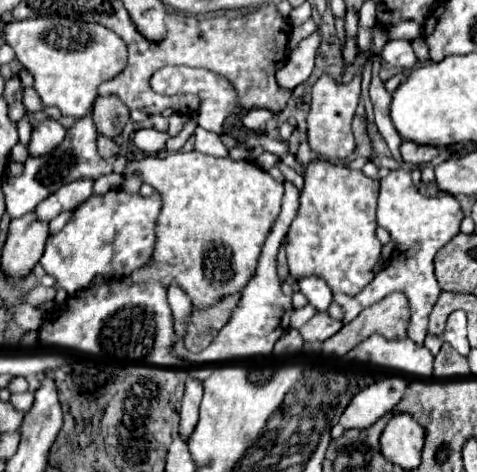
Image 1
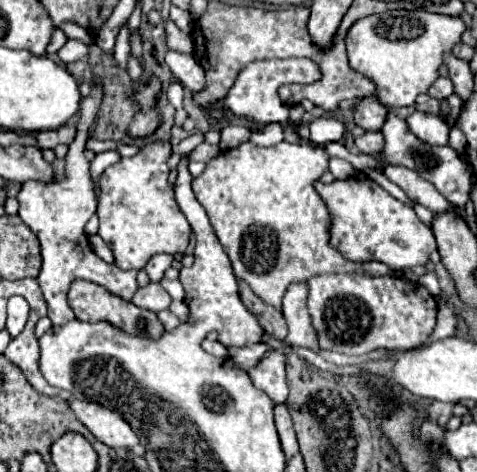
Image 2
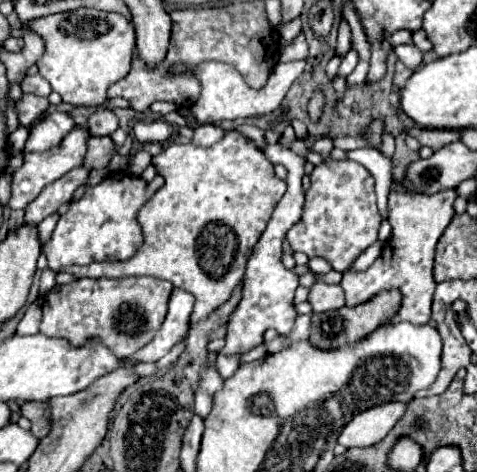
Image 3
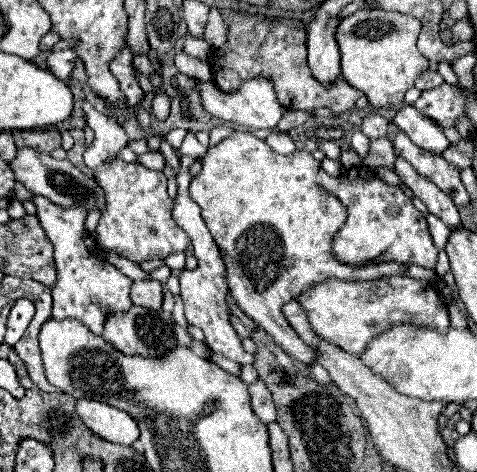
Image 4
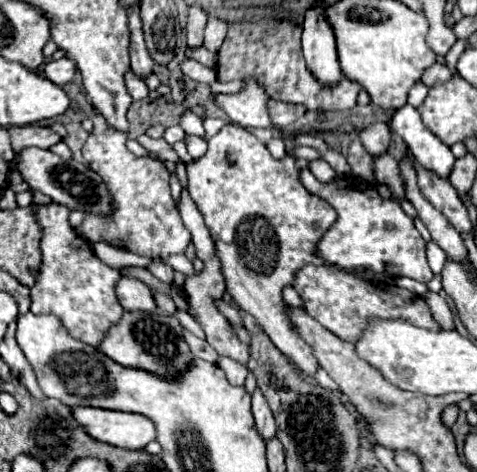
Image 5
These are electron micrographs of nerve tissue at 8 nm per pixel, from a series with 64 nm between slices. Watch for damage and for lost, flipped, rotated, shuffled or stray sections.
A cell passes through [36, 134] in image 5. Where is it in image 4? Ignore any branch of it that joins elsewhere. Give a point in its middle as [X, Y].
[45, 142]

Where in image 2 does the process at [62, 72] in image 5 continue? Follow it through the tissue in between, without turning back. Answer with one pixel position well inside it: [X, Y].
[75, 50]

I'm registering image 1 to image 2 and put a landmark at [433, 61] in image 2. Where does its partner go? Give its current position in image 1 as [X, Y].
[42, 71]

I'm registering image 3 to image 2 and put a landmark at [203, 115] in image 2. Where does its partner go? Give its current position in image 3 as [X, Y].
[273, 115]

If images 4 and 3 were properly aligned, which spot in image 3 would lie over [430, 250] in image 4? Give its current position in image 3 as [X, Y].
[54, 258]

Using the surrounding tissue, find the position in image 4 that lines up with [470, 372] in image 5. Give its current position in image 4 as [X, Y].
[468, 373]

